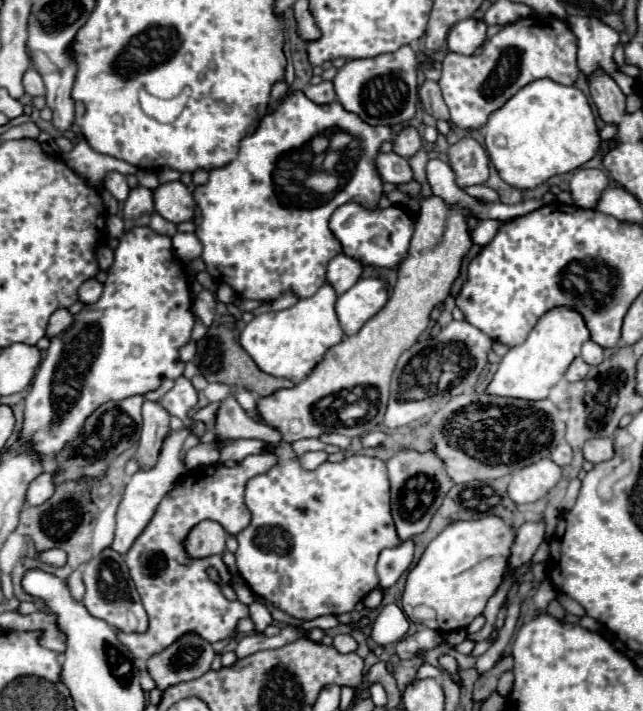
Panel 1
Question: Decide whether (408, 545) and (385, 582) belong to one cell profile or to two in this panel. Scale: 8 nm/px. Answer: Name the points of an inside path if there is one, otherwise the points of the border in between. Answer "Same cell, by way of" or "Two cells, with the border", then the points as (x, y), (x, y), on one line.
Same cell, by way of (392, 575)

